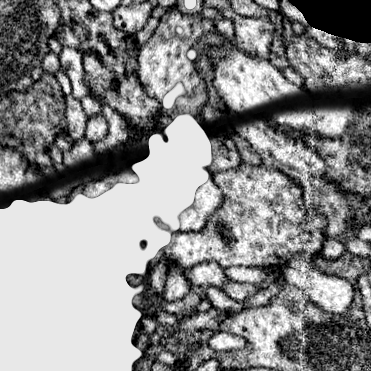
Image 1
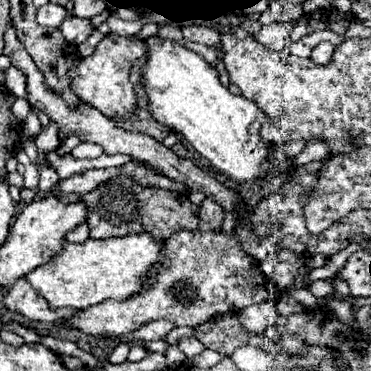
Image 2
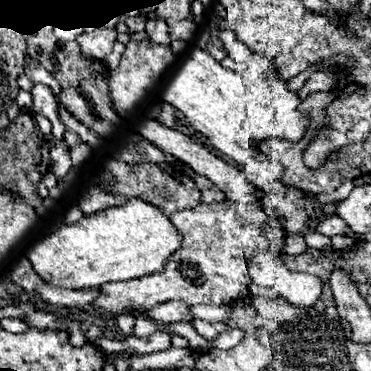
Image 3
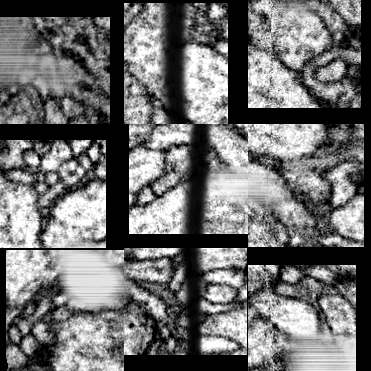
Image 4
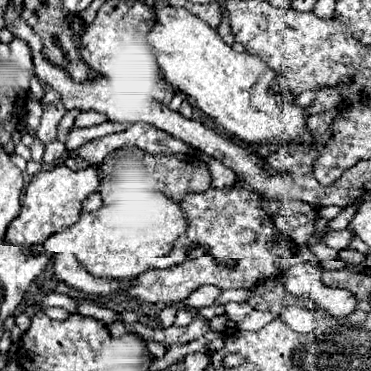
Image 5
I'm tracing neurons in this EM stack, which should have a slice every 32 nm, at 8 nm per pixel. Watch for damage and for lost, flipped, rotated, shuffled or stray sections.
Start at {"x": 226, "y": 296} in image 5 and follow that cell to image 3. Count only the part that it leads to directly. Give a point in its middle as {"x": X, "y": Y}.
{"x": 212, "y": 314}

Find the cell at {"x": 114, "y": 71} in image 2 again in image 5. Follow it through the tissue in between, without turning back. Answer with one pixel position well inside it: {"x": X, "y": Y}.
{"x": 107, "y": 45}

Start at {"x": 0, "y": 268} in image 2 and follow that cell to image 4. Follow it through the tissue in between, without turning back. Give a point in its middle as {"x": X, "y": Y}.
{"x": 88, "y": 214}

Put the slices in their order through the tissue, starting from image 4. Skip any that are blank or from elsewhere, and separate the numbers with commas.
4, 1, 3, 5, 2

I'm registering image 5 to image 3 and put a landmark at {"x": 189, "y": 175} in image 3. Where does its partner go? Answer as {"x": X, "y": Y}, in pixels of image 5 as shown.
{"x": 202, "y": 160}

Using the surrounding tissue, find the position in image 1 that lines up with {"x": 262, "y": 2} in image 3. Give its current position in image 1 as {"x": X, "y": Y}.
{"x": 329, "y": 54}

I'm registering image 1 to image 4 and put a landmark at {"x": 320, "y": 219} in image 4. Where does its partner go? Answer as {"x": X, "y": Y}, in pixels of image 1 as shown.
{"x": 365, "y": 212}

